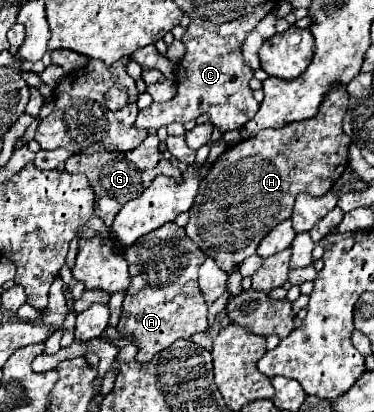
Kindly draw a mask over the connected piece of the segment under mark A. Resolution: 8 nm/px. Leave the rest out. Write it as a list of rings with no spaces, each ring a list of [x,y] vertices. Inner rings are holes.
[[[167,223],[155,229],[155,233],[147,233],[147,237],[141,237],[135,245],[125,249],[131,283],[125,293],[117,331],[123,337],[133,337],[133,343],[139,349],[135,361],[151,361],[173,341],[207,331],[207,305],[197,285],[203,257],[205,255],[187,237],[185,229],[175,223]]]

